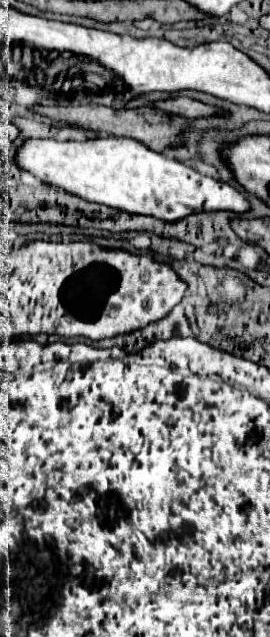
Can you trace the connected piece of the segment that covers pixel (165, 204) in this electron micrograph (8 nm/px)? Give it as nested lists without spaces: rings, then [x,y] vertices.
[[[98,137],[92,141],[28,139],[18,151],[16,163],[48,185],[62,187],[86,201],[100,203],[134,215],[150,215],[176,223],[202,211],[250,211],[248,199],[224,181],[216,181],[196,169],[148,149],[132,139]]]

